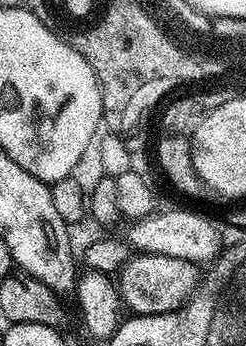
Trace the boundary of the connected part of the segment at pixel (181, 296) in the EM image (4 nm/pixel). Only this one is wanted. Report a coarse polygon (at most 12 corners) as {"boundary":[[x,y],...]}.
{"boundary":[[138,252],[115,280],[130,314],[175,311],[198,266]]}

